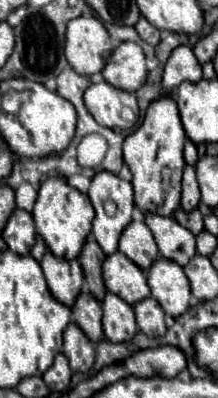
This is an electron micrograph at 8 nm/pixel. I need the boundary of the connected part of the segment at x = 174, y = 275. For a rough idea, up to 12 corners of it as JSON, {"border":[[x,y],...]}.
{"border":[[158,258],[146,276],[168,316],[190,308],[190,282],[176,262]]}

